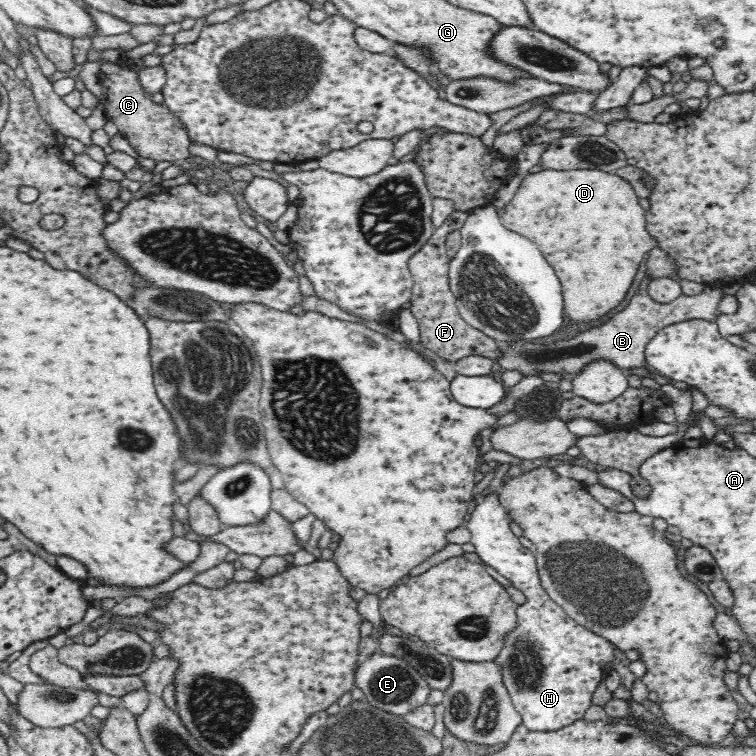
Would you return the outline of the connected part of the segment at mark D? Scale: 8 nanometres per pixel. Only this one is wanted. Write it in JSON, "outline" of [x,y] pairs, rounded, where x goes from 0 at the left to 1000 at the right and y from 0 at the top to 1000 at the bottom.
{"outline":[[[714,225],[702,231],[696,231],[685,245],[683,257],[675,263],[675,267],[665,272],[663,291],[669,302],[677,303],[680,307],[688,307],[693,312],[698,312],[706,323],[712,320],[714,331],[720,333],[722,344],[730,349],[733,360],[738,362],[741,380],[743,381],[743,393],[746,394],[746,417],[757,426],[780,427],[788,425],[798,418],[802,418],[811,407],[815,407],[828,393],[839,369],[841,368],[843,357],[854,335],[860,335],[869,325],[868,319],[854,303],[854,292],[852,286],[852,275],[844,269],[844,259],[836,245],[824,235],[812,231],[811,229],[791,226],[791,225]]]}

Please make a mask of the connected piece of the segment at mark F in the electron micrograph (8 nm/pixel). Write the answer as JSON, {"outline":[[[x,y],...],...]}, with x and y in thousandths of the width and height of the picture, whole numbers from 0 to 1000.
{"outline":[[[601,276],[593,288],[578,299],[571,312],[540,344],[540,353],[546,366],[548,380],[544,389],[544,410],[556,434],[556,455],[579,468],[587,476],[601,479],[606,475],[632,470],[652,475],[657,472],[657,451],[640,439],[619,430],[607,415],[603,394],[594,378],[594,344],[589,317],[590,311],[607,303],[619,288],[619,279]]]}

